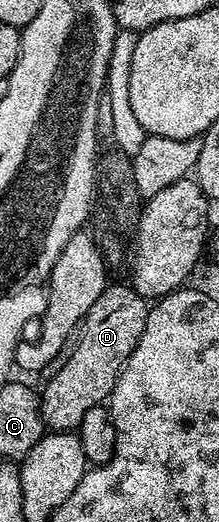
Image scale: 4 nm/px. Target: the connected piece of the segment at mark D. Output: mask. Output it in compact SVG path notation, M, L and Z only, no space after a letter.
M121 283L106 286L105 291L91 305L89 312L85 314L79 334L72 344L71 350L64 356L63 362L56 368L57 372L45 383L45 391L40 392L41 397L41 419L45 422L49 431L71 431L76 432L81 426L83 416L87 409L95 409L102 406L108 400L109 394L115 389L117 379L125 367L125 362L131 357L135 345L139 345L139 337L143 337L147 317L149 316L150 304L132 286Z

